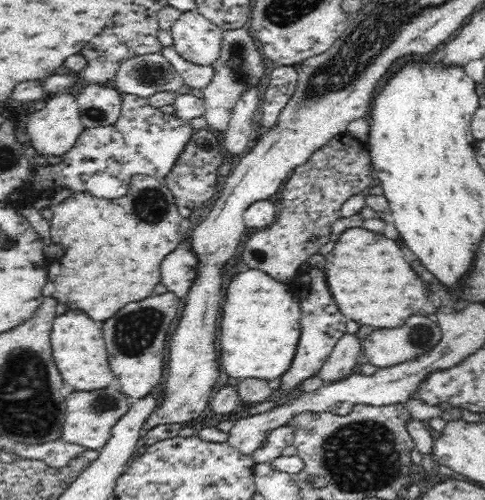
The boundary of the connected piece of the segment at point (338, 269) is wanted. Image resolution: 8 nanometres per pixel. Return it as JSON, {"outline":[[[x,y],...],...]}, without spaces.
{"outline":[[[365,227],[338,230],[335,248],[326,254],[323,270],[327,274],[329,290],[339,310],[363,326],[399,328],[417,314],[427,302],[427,290],[417,272],[403,258],[401,246],[383,234],[375,234]]]}

